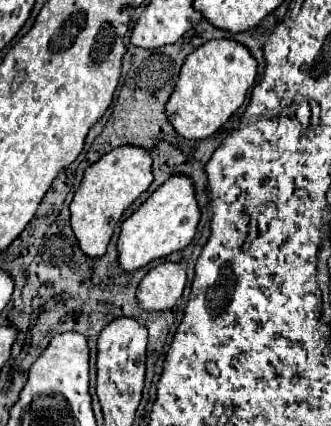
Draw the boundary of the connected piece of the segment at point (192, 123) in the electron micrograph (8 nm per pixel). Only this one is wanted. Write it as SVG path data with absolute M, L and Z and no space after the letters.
M212 39L204 43L190 53L182 65L176 89L166 103L170 123L186 139L212 137L244 103L256 73L258 61L242 43L232 39Z

